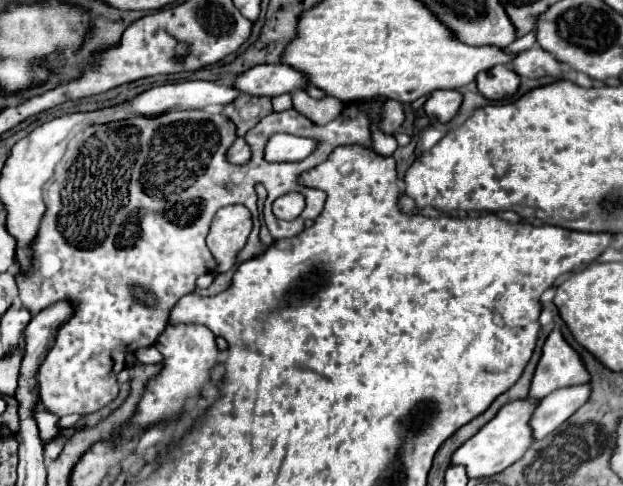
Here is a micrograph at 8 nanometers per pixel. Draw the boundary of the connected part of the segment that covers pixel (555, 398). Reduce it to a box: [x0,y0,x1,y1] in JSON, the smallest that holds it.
[529,384,589,440]

